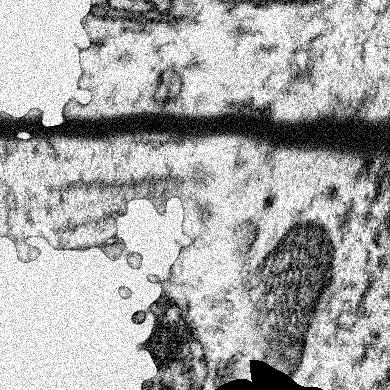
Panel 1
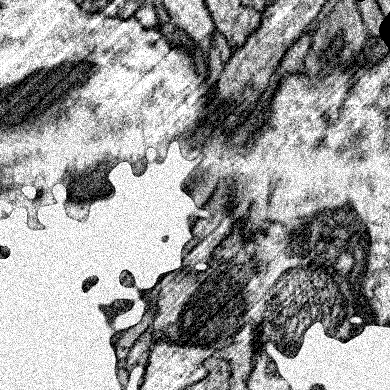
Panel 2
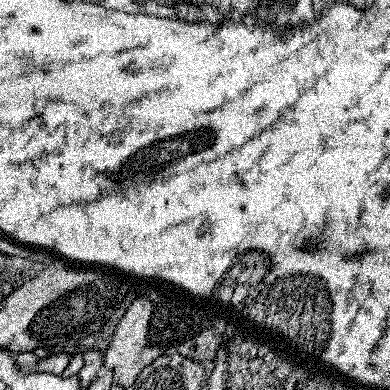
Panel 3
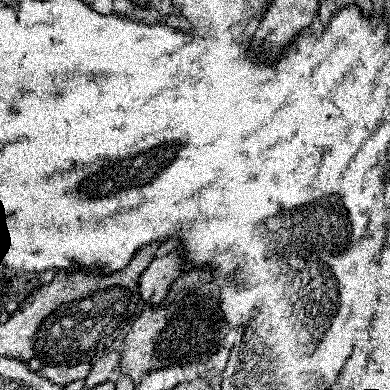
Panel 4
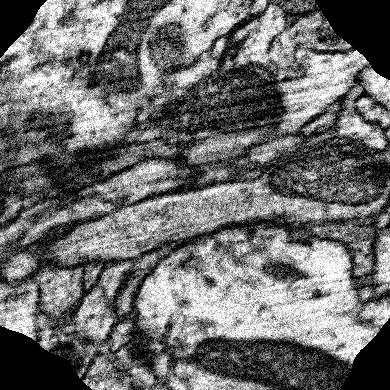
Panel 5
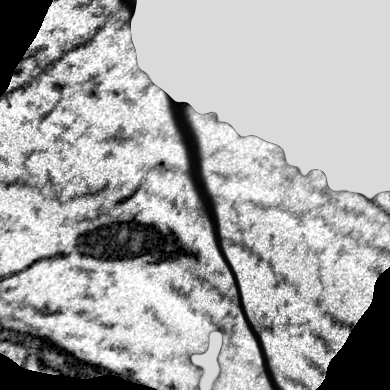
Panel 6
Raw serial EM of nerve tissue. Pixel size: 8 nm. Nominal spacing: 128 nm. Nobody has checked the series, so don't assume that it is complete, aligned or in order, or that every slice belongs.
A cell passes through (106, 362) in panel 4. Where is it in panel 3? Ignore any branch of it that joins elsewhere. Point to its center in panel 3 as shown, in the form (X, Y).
(93, 360)

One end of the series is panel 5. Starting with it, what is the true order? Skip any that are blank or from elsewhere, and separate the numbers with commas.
5, 2, 4, 3, 1, 6

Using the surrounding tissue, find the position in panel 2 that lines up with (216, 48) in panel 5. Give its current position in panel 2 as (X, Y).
(277, 326)

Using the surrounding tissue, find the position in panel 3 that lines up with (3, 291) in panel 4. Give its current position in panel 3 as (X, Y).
(7, 268)

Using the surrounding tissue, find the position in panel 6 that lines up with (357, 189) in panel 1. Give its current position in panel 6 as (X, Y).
(90, 71)

